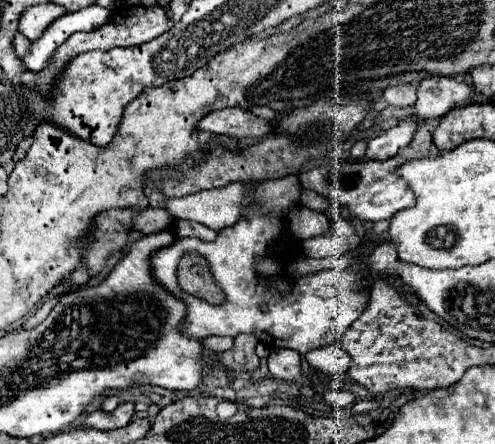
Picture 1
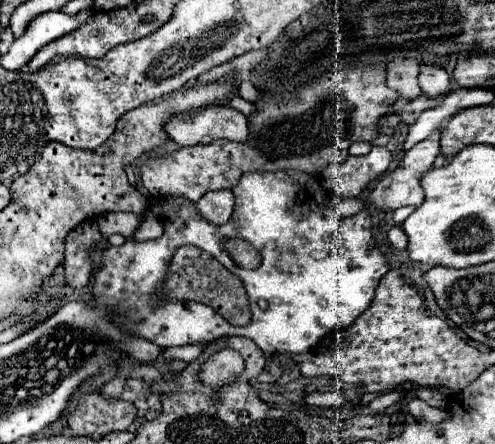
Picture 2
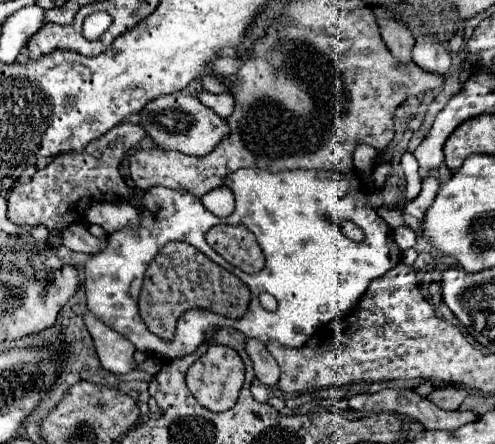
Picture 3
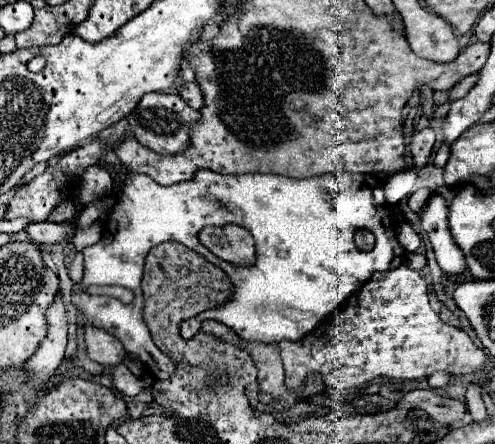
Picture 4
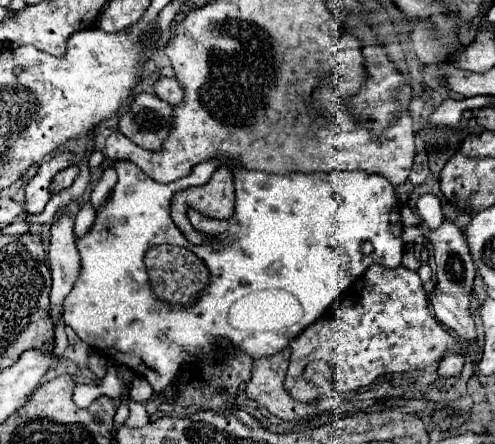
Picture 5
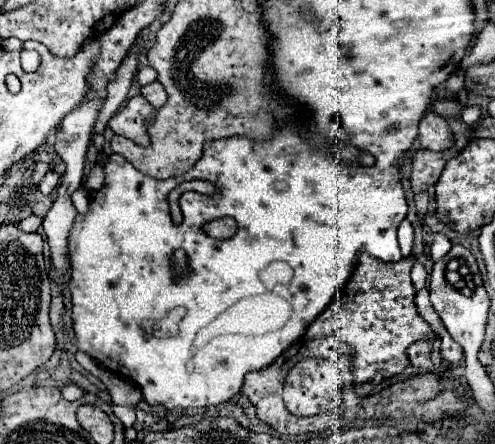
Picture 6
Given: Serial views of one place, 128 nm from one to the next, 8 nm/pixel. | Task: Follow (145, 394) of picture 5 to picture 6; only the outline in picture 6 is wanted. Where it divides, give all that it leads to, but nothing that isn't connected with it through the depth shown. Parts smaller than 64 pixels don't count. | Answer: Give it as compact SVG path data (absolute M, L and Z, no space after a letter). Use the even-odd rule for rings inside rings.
M114 406L114 414L122 420L122 424L124 424L126 428L134 426L134 422L136 422L136 412L130 410L128 406Z

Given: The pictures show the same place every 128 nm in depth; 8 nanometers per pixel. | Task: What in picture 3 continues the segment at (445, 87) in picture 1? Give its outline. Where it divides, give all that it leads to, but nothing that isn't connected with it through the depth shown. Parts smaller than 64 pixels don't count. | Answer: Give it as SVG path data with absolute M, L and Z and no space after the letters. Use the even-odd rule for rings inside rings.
M422 32L416 38L416 44L412 48L412 60L426 72L434 74L446 74L452 64L448 50L432 32Z

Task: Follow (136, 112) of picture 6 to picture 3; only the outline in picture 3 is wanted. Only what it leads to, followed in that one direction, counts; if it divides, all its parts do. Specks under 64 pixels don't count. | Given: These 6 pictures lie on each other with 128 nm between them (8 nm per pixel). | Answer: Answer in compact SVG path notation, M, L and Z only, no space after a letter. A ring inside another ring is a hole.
M180 92L150 100L140 112L138 124L146 128L146 134L154 140L158 148L176 150L190 156L204 156L212 152L212 148L228 134L228 126L224 118L220 118L214 110L200 104L196 96L188 96Z

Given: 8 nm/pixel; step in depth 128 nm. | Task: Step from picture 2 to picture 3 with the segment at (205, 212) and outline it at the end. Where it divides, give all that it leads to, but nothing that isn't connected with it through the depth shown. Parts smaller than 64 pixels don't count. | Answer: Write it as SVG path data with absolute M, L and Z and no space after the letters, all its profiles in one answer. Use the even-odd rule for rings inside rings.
M220 186L220 188L214 188L214 190L206 192L202 196L202 204L208 210L212 210L216 216L226 218L234 210L234 196L232 196L232 192L226 186Z

